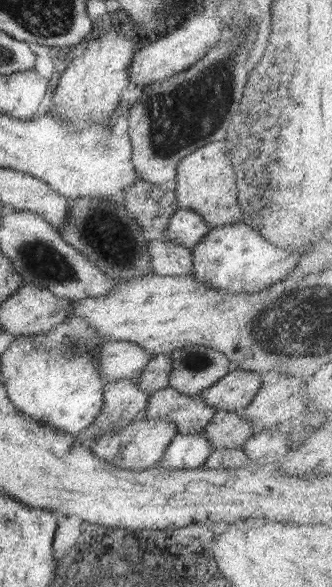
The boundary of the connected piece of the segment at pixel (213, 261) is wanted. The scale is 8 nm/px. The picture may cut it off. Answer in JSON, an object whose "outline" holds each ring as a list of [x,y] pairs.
{"outline":[[[245,220],[222,227],[212,227],[203,241],[191,248],[191,252],[194,264],[192,274],[195,279],[207,287],[229,293],[259,292],[287,278],[299,262],[297,249],[292,252],[277,247]]]}

